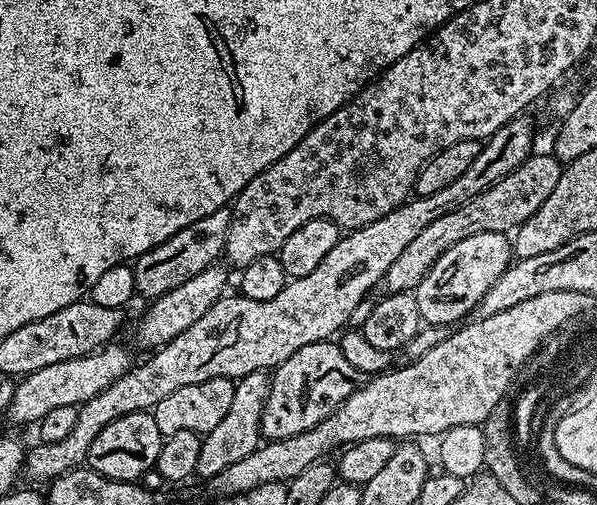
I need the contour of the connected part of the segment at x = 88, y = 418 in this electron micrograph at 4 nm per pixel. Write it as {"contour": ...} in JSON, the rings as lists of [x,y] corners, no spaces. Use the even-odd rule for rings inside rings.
{"contour":[[[526,117],[508,121],[483,142],[480,157],[476,157],[476,161],[472,161],[470,168],[456,181],[452,181],[452,185],[440,189],[440,193],[411,198],[409,201],[401,203],[396,209],[392,209],[392,213],[372,221],[367,227],[356,227],[349,233],[343,234],[336,246],[329,251],[328,257],[324,257],[324,261],[320,261],[320,265],[316,265],[316,269],[312,269],[312,273],[308,273],[308,277],[290,279],[286,287],[280,289],[280,293],[276,293],[276,297],[272,297],[272,301],[256,301],[241,293],[235,293],[235,295],[230,293],[220,301],[216,301],[216,305],[212,305],[212,309],[208,309],[208,313],[204,313],[204,317],[200,317],[200,321],[196,321],[196,325],[184,329],[184,333],[180,333],[180,337],[173,339],[167,347],[158,348],[157,351],[146,357],[139,367],[138,364],[131,366],[130,370],[125,371],[112,385],[108,385],[108,389],[104,389],[96,397],[81,404],[76,411],[78,416],[75,417],[74,424],[71,425],[67,435],[62,435],[59,439],[52,440],[51,443],[38,443],[34,448],[31,446],[26,453],[25,478],[27,475],[28,478],[46,485],[59,479],[64,473],[83,466],[88,457],[88,449],[92,449],[92,441],[96,441],[96,436],[103,431],[104,425],[108,425],[112,421],[116,421],[116,417],[124,417],[128,413],[153,412],[154,407],[160,405],[160,401],[164,401],[164,397],[176,393],[176,389],[184,389],[184,385],[196,385],[200,381],[208,381],[216,377],[237,381],[250,373],[265,372],[267,369],[279,367],[284,361],[288,361],[288,357],[292,357],[292,353],[296,353],[296,349],[304,349],[304,345],[320,343],[337,336],[349,324],[352,309],[356,309],[356,305],[360,305],[360,301],[368,298],[371,294],[369,291],[374,286],[377,288],[381,284],[384,273],[388,273],[388,265],[392,265],[392,261],[396,261],[396,257],[400,257],[400,253],[404,253],[404,249],[408,249],[408,245],[412,245],[412,241],[416,237],[416,233],[420,233],[420,229],[432,225],[432,221],[436,221],[436,217],[444,217],[444,213],[452,213],[452,209],[464,205],[464,201],[472,201],[472,197],[480,197],[480,193],[484,193],[484,189],[488,189],[504,177],[508,177],[508,173],[512,173],[523,161],[530,158],[535,150],[533,147],[534,127],[526,120]]]}

